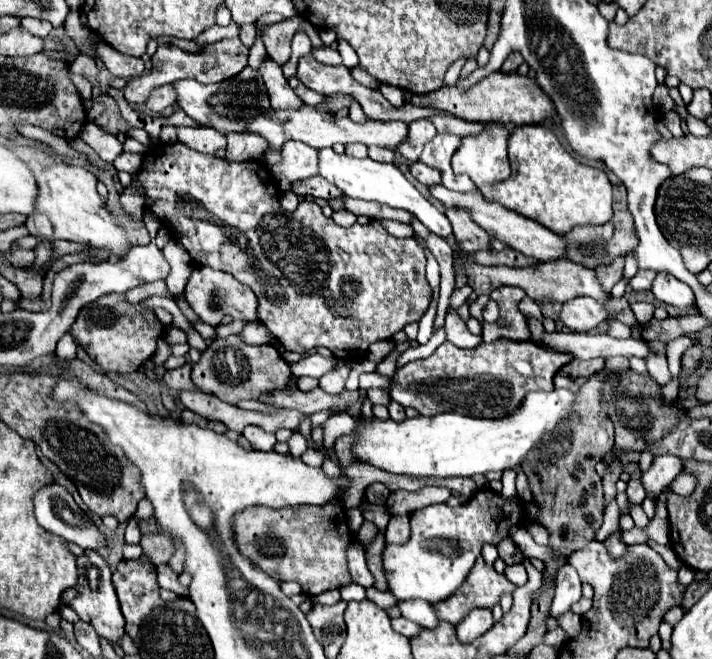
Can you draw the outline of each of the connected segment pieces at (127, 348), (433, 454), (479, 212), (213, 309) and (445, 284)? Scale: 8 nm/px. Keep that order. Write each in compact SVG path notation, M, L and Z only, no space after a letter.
M107 294L87 304L69 332L105 372L135 372L155 354L157 340L165 334L165 326L151 310L129 304L123 294Z
M571 390L529 392L521 406L503 418L471 418L457 412L443 412L433 418L415 416L397 424L393 420L365 424L359 432L359 442L353 450L355 458L377 466L391 474L411 476L473 476L483 472L483 458L487 460L485 472L503 472L523 462L527 452L535 448L547 432L553 432L559 422L571 416L577 394Z
M431 186L431 196L437 198L441 204L445 206L457 206L457 208L469 208L471 210L471 216L473 220L493 238L505 242L509 248L513 250L519 250L523 252L525 256L531 256L539 262L549 262L549 260L559 260L559 258L565 258L565 250L567 250L567 240L551 230L547 230L545 226L539 226L535 224L533 220L527 220L525 216L519 216L507 208L503 208L501 204L497 202L487 202L479 192L453 192L453 190L447 190L445 186Z
M195 266L183 294L189 302L189 306L195 310L195 314L211 326L219 326L223 316L231 316L233 320L243 320L243 322L257 322L259 320L257 298L253 294L253 290L247 288L245 284L237 282L231 274L221 272L221 270L213 270L211 266Z
M417 218L411 220L411 226L425 240L426 246L440 267L439 308L437 308L437 318L435 318L435 328L439 328L439 324L443 324L443 320L445 320L445 314L447 314L447 308L449 308L449 298L451 298L451 294L454 291L455 272L453 270L453 256L455 252L445 240L433 234Z

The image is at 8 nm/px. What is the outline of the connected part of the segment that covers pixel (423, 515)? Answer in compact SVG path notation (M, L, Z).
M481 488L473 494L473 498L457 508L451 508L447 504L431 504L427 508L415 510L411 514L411 538L405 544L387 544L383 550L383 564L385 564L385 576L389 582L389 590L397 596L397 600L427 600L427 602L441 602L453 596L461 584L467 580L467 574L471 572L475 560L481 556L483 544L497 546L501 540L509 538L511 530L515 526L521 526L523 520L523 508L521 500L515 494L513 498L505 498L501 492L495 492L491 488Z

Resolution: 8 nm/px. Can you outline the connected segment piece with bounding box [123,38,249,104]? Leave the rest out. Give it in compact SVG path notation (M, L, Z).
M229 38L229 40L209 44L201 52L185 52L175 44L159 44L157 52L151 58L153 68L147 74L141 74L141 76L129 80L123 94L129 104L145 104L151 90L155 90L157 86L163 86L163 84L173 84L177 80L193 78L201 84L223 82L223 80L229 80L231 76L237 76L247 66L247 56L249 56L249 48L239 38Z

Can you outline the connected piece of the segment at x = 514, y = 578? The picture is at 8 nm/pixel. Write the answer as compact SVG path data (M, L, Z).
M523 564L507 566L507 568L505 568L505 574L507 574L507 578L509 578L515 586L523 586L523 584L527 582L527 572L525 572Z

